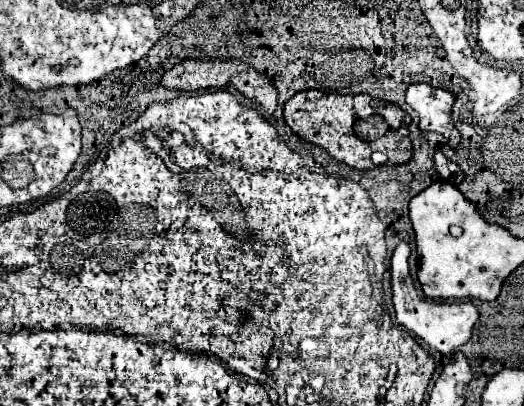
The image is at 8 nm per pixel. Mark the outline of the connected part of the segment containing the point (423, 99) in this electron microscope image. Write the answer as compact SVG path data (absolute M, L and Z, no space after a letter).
M426 83L410 85L406 91L406 103L420 115L420 129L422 131L436 131L448 137L452 147L458 147L462 137L452 121L452 105L454 95L430 87Z

